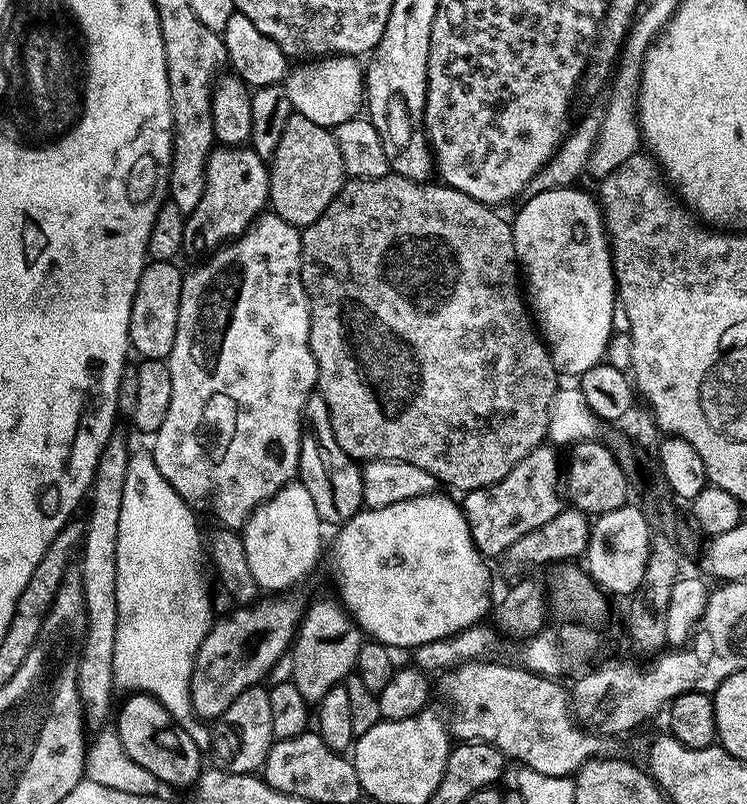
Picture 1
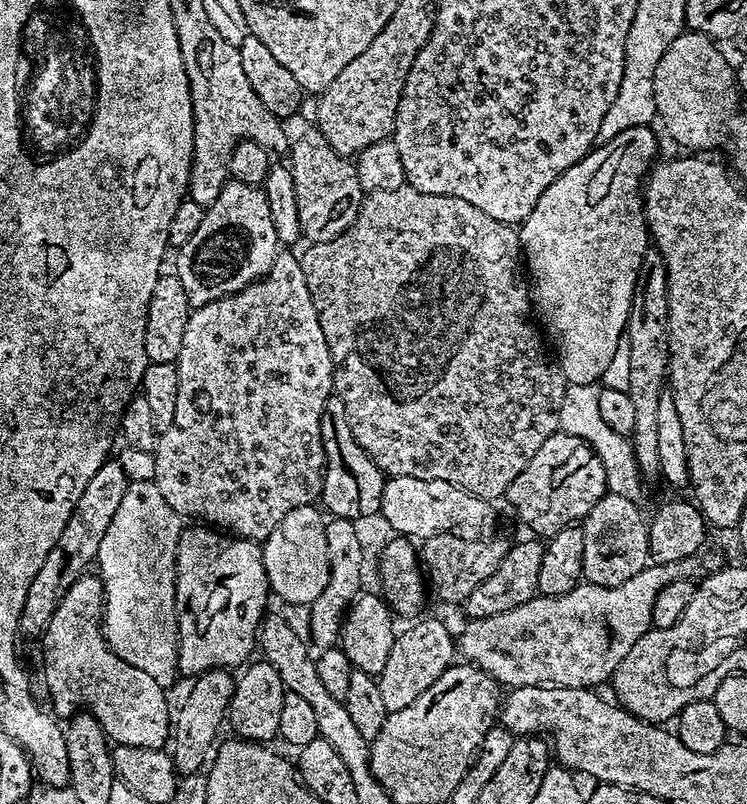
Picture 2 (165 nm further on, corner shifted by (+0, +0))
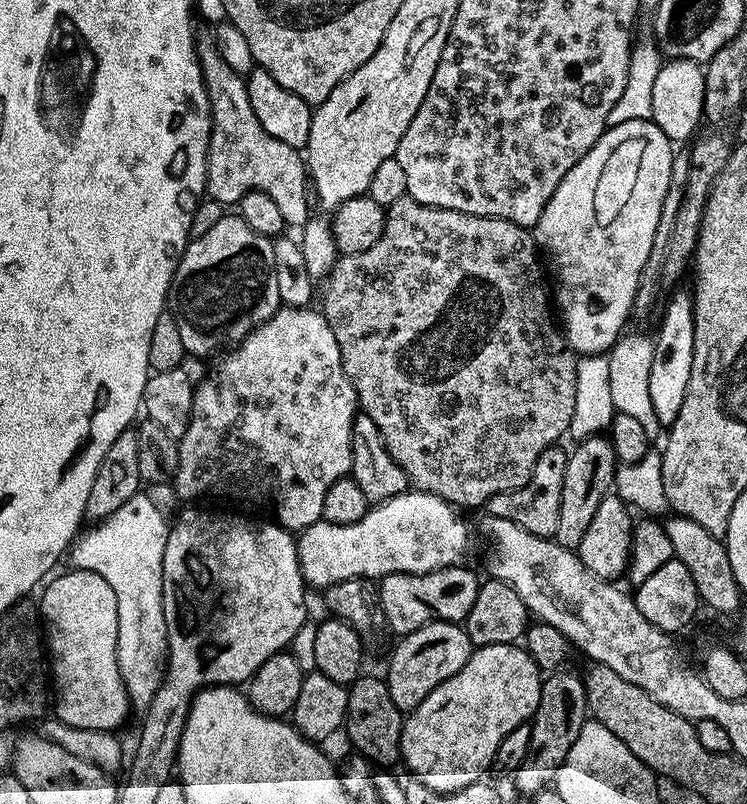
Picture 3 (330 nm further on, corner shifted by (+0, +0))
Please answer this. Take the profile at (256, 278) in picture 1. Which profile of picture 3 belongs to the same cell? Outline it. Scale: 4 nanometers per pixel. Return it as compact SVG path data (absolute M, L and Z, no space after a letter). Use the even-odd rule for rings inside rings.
M282 306L264 324L257 324L239 341L238 346L225 351L215 361L216 369L201 384L199 381L195 385L192 394L192 417L186 426L186 434L178 438L174 489L180 502L200 502L203 496L225 496L228 500L249 500L252 504L265 504L276 515L273 516L275 523L281 524L293 534L303 532L305 528L322 519L322 502L326 502L326 490L330 490L334 482L345 479L352 471L352 423L356 421L358 405L354 386L342 366L342 354L338 350L337 340L334 339L334 330L330 330L330 322L326 322L323 311L316 309L315 312L314 309L312 306Z

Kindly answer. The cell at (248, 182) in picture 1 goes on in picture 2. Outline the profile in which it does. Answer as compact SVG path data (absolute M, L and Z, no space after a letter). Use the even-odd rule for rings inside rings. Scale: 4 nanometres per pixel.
M229 179L228 183L222 186L218 198L214 198L212 205L204 209L202 223L198 225L198 230L190 238L190 242L186 242L186 246L182 246L175 253L174 274L182 282L182 290L186 290L189 305L192 308L201 308L215 300L221 300L223 296L232 296L258 280L263 280L277 251L274 222L270 222L270 202L266 202L263 187Z

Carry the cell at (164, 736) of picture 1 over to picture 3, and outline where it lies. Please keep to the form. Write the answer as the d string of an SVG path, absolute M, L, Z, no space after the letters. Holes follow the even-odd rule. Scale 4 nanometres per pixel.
M72 568L67 571L61 576L53 575L43 585L44 593L41 594L40 600L38 599L38 611L42 617L43 627L46 629L50 680L54 685L54 716L66 726L115 733L116 727L127 718L128 712L130 713L128 691L122 682L122 674L118 670L116 657L118 598L114 598L114 590L110 590L110 585L107 584L106 578L102 578L102 574L94 574L94 570L81 568Z

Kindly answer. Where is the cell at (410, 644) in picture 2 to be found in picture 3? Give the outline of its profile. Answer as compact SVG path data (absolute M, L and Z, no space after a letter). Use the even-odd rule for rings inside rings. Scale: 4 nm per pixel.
M432 620L426 626L399 637L395 644L391 649L392 657L388 660L386 683L390 698L394 698L394 706L398 706L405 714L419 706L426 694L430 694L430 690L446 682L446 678L458 674L458 670L466 666L474 651L474 646L464 633L463 627L459 623L446 620Z

